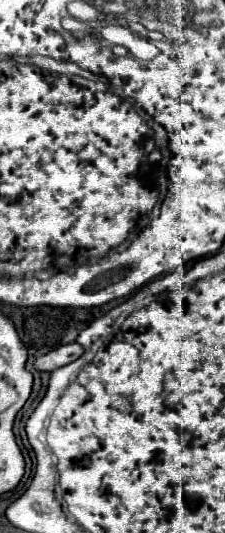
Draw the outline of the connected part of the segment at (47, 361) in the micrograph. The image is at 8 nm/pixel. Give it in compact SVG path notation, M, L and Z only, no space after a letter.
M77 342L65 344L65 346L59 346L59 348L43 354L41 358L37 358L35 368L41 372L53 372L55 368L61 368L61 366L77 360L81 354L83 354L83 348Z

